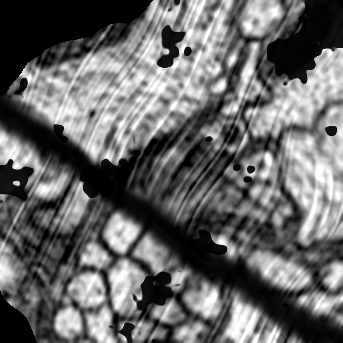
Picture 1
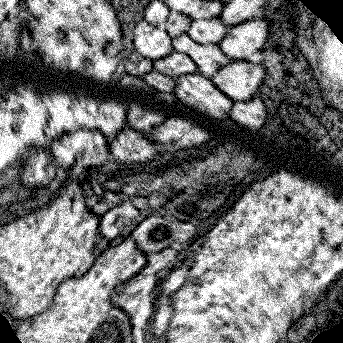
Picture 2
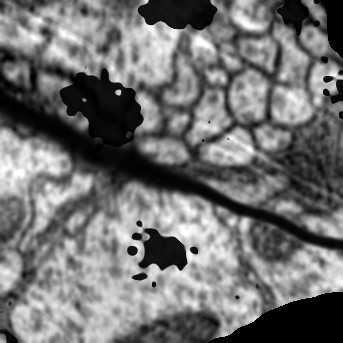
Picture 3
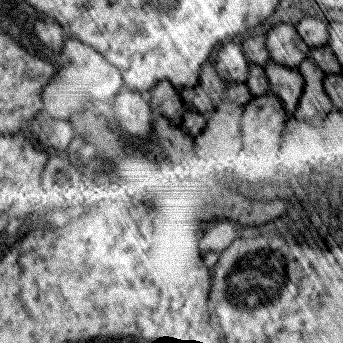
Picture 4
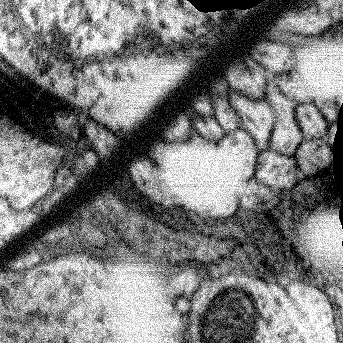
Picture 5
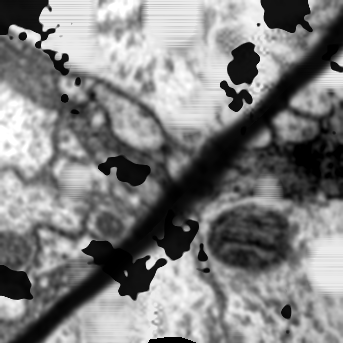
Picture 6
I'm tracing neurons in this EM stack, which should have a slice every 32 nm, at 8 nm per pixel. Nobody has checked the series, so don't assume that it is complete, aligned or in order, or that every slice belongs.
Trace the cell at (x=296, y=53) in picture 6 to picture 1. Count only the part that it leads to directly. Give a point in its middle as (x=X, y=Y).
(x=191, y=333)

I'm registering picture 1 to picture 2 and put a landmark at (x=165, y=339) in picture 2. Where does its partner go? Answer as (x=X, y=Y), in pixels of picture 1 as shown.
(x=231, y=39)

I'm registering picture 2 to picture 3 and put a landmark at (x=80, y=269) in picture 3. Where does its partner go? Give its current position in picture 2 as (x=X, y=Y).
(x=212, y=294)

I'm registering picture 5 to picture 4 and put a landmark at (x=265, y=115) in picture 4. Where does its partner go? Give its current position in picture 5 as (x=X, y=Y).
(x=237, y=148)

